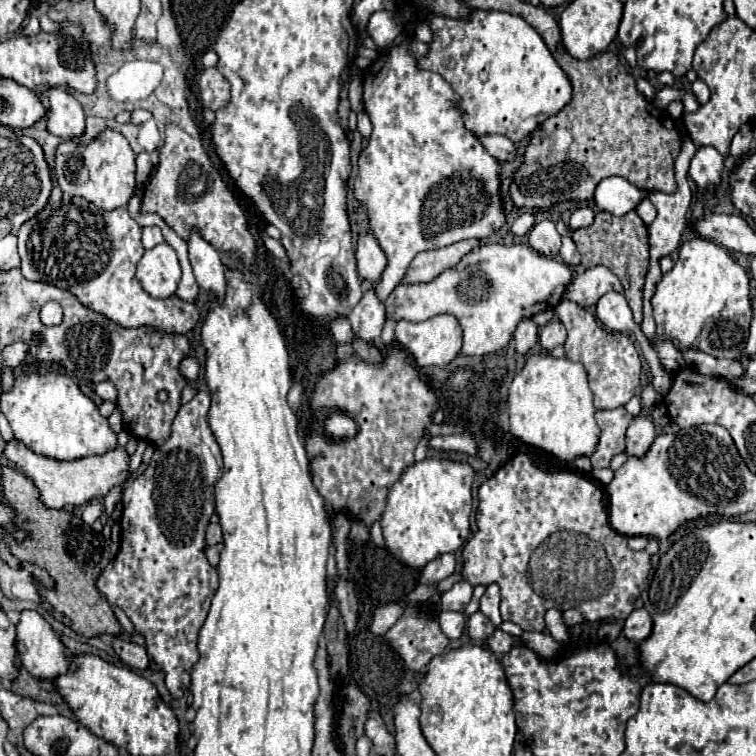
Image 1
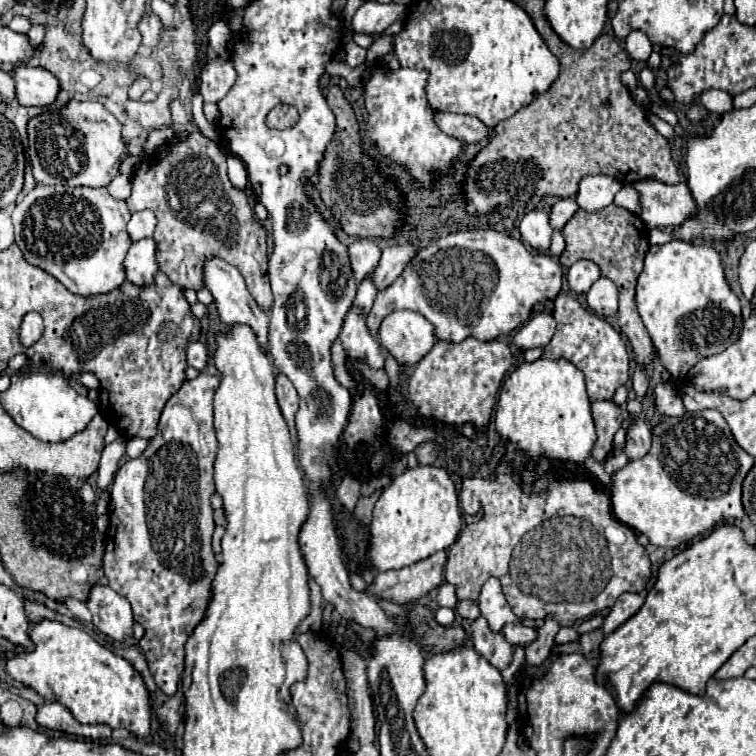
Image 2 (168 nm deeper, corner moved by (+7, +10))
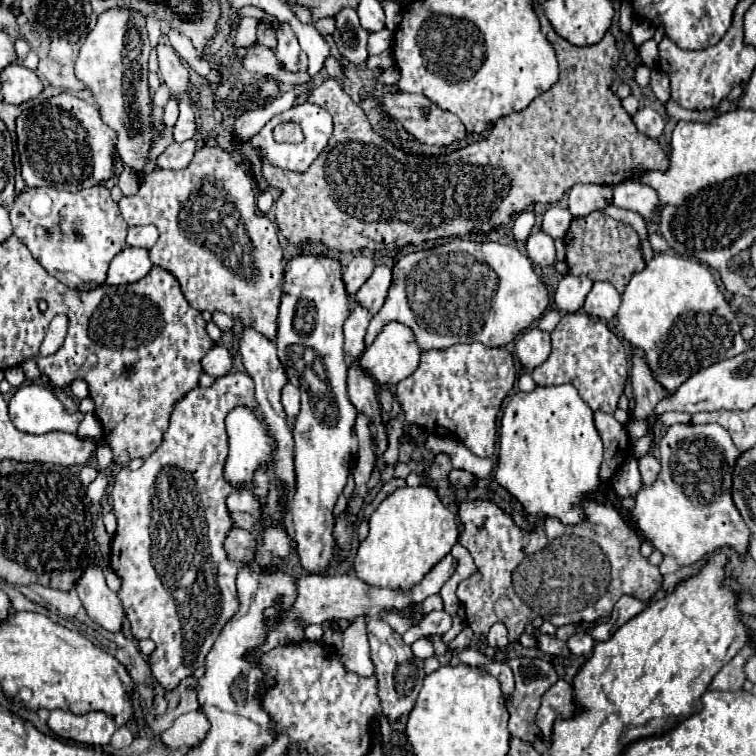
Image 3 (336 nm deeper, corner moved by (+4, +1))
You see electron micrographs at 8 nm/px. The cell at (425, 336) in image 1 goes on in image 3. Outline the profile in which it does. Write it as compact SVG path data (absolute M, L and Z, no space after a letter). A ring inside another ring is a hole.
M391 323L383 327L383 331L377 335L377 339L369 347L365 347L361 357L357 359L357 365L365 373L369 373L375 379L375 383L379 383L381 387L393 387L415 371L415 365L419 365L419 357L421 357L421 351L415 345L415 337L411 337L411 329L399 323Z

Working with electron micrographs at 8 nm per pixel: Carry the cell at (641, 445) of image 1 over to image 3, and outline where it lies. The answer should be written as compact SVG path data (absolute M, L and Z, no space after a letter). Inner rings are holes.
M645 455L643 459L639 459L639 471L643 475L643 485L649 487L655 483L655 479L661 471L661 463L653 455Z

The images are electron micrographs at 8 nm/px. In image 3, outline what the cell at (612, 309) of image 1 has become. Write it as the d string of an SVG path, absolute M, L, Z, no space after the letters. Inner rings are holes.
M597 281L593 283L593 289L585 299L583 311L591 317L609 321L615 317L619 305L621 305L621 295L617 293L617 289L609 281Z

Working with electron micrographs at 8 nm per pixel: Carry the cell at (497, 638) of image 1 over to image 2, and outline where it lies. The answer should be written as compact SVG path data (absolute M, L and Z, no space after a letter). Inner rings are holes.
M514 622L514 624L504 624L502 634L514 646L518 646L518 644L530 644L536 638L536 628L526 628L520 622Z

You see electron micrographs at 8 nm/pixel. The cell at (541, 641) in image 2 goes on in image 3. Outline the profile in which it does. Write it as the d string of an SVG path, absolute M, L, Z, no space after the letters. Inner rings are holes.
M519 657L519 659L505 659L505 663L513 669L515 673L515 693L511 695L511 705L509 705L509 733L519 737L525 743L535 743L537 739L541 739L541 729L535 723L535 715L539 711L541 705L541 697L545 695L545 691L555 685L555 681L559 679L555 667L549 661L543 659L527 659L527 657Z

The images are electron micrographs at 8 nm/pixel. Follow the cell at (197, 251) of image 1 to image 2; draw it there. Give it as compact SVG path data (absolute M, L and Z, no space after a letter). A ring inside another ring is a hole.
M214 256L214 258L208 258L204 262L204 266L202 266L202 278L204 278L204 286L214 296L214 302L216 302L216 308L218 308L222 324L238 324L238 322L240 324L248 324L256 332L260 344L264 344L264 348L266 348L268 346L268 316L256 304L256 300L252 298L252 294L248 292L242 274L232 264L228 264L226 260Z

